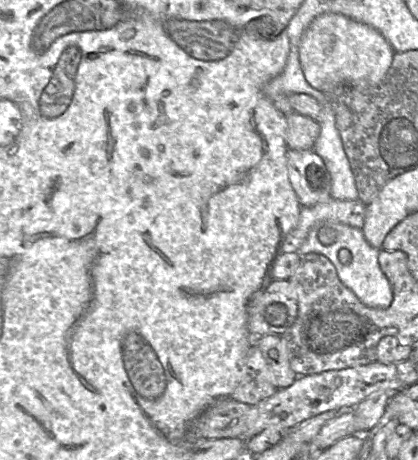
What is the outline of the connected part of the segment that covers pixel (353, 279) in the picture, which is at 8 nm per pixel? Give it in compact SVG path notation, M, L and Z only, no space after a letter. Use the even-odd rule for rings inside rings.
M332 221L315 223L298 251L300 255L319 253L326 256L335 266L342 283L350 288L358 299L368 307L386 309L393 300L391 285L379 265L380 249L371 246L365 239L362 229ZM346 249L351 254L349 263L342 263L339 252Z

